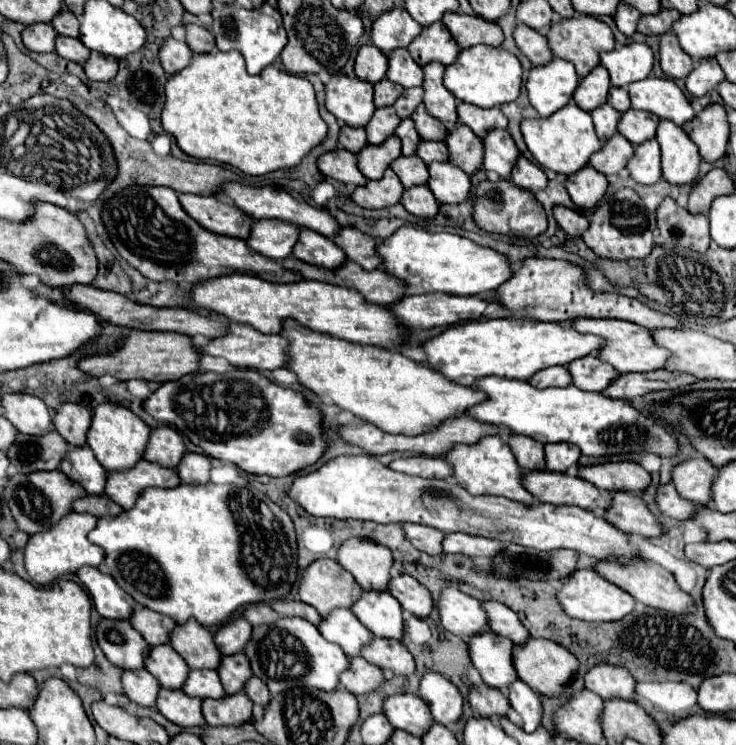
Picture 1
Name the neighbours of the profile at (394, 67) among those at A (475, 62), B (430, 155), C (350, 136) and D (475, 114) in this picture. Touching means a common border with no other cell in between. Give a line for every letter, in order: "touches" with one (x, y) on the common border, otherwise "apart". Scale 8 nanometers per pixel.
A: apart
B: apart
C: apart
D: apart

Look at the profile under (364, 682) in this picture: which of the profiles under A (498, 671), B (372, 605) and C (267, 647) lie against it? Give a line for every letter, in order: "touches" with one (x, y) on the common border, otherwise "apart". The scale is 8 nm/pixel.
A: apart
B: apart
C: touches (341, 671)

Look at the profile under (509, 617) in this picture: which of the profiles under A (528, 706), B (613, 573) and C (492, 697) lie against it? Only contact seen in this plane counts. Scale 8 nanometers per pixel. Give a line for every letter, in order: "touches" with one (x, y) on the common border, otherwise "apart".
A: apart
B: apart
C: apart

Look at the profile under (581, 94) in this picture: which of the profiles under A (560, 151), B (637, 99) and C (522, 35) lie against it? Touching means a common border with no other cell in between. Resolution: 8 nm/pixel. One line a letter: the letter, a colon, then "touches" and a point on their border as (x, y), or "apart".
A: touches (580, 107)
B: apart
C: apart

